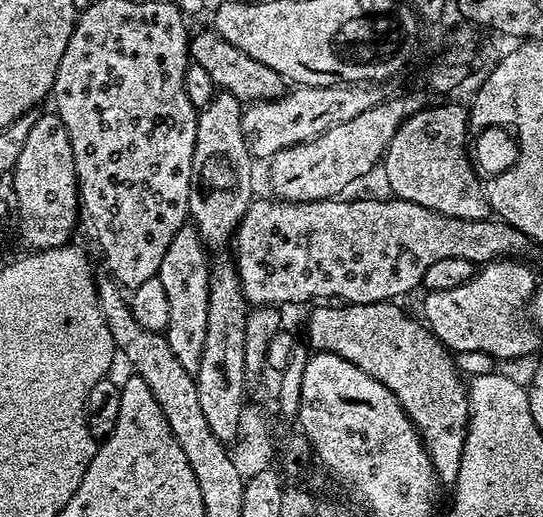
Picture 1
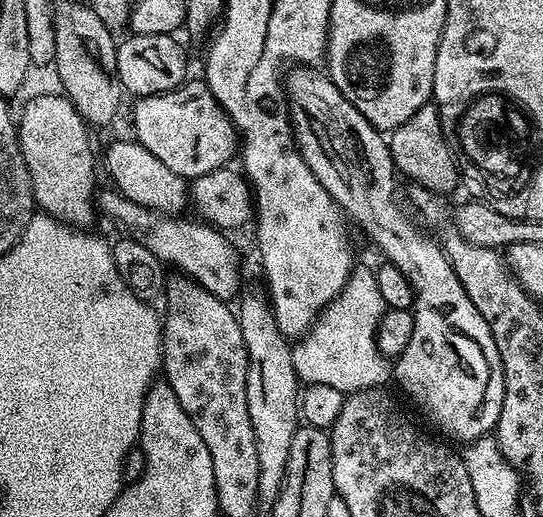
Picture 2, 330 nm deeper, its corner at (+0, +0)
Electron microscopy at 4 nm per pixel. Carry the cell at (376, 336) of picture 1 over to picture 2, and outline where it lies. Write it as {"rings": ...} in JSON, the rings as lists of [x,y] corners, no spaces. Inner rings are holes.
{"rings":[[[115,190],[101,191],[98,196],[98,208],[101,213],[105,212],[110,219],[116,224],[124,224],[127,239],[138,242],[142,246],[146,246],[146,250],[150,250],[150,254],[154,254],[154,258],[158,258],[161,264],[171,266],[173,264],[176,270],[179,270],[188,279],[201,284],[210,294],[214,294],[219,300],[232,302],[241,295],[240,288],[240,262],[236,258],[232,244],[227,240],[225,233],[219,228],[214,228],[210,224],[201,222],[199,219],[180,220],[179,215],[169,214],[166,212],[155,212],[153,208],[146,206],[138,206],[138,202],[130,202],[130,198],[123,196],[121,192]]]}

